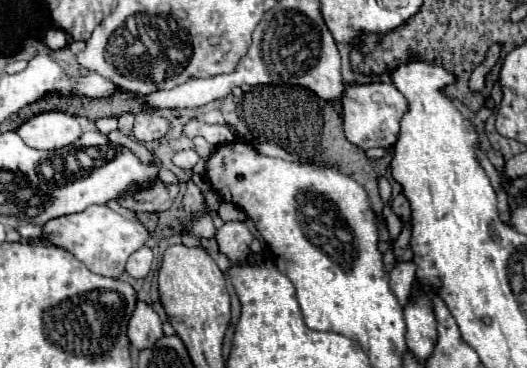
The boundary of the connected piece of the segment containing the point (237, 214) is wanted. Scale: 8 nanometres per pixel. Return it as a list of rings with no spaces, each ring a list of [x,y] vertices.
[[[220,203],[218,215],[222,217],[222,221],[246,221],[246,213],[232,203]]]

